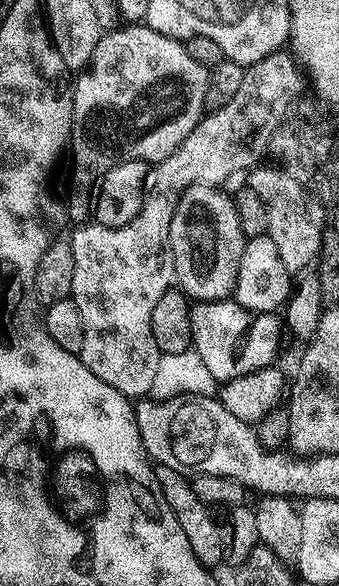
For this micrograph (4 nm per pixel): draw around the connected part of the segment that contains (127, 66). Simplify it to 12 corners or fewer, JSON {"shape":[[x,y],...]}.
{"shape":[[147,23],[104,32],[72,89],[83,225],[111,168],[159,164],[209,69]]}

